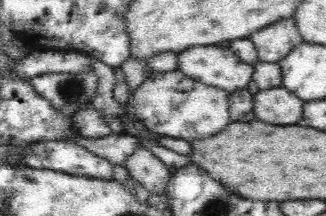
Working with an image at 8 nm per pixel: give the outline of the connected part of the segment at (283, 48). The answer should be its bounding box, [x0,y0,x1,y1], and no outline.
[249,18,303,63]

